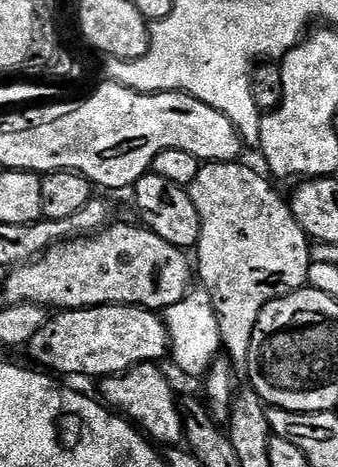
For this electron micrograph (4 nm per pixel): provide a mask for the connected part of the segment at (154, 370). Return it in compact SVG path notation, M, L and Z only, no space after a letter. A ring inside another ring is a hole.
M158 364L138 365L102 378L98 382L102 404L134 423L156 446L179 447L184 444L183 420L179 415L179 401L171 390L165 374Z

